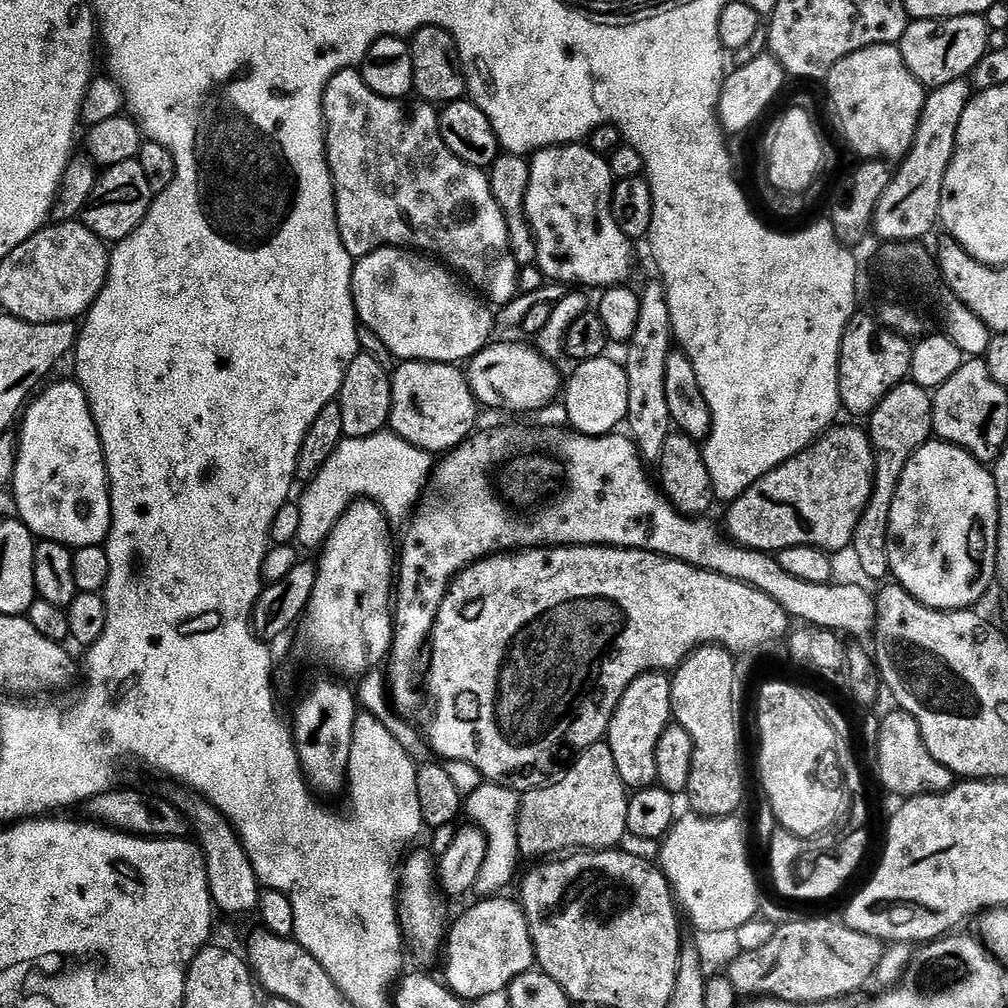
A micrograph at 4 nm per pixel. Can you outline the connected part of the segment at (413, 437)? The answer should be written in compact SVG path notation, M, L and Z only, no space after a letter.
M410 360L401 363L399 367L397 372L391 373L391 431L431 454L447 453L473 435L477 427L478 401L470 390L467 375L455 363Z

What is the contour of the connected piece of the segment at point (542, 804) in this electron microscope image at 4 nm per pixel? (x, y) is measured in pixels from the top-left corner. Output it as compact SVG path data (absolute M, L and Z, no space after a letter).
M607 742L583 749L571 761L570 767L572 769L561 780L553 779L523 793L517 824L521 857L552 858L573 850L612 850L629 833L627 810L630 792L618 774L614 750L610 750Z

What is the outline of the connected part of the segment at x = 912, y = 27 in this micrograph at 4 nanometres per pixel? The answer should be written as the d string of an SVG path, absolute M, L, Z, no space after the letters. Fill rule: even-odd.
M983 15L959 16L945 20L912 20L899 42L900 53L914 78L925 89L946 86L956 79L971 77L990 49L990 29Z

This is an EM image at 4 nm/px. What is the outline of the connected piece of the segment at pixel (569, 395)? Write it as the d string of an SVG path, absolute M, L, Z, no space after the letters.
M603 356L600 358L584 361L579 363L569 382L564 386L564 393L562 401L566 408L566 416L570 422L569 427L578 433L588 437L600 437L602 435L609 435L616 428L620 427L627 421L629 414L630 402L630 386L629 378L626 377L623 363L610 359L610 356Z

